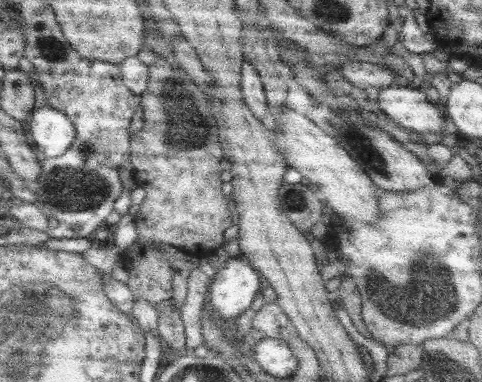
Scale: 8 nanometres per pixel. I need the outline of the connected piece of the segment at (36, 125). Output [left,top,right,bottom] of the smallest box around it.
[25,106,75,159]

